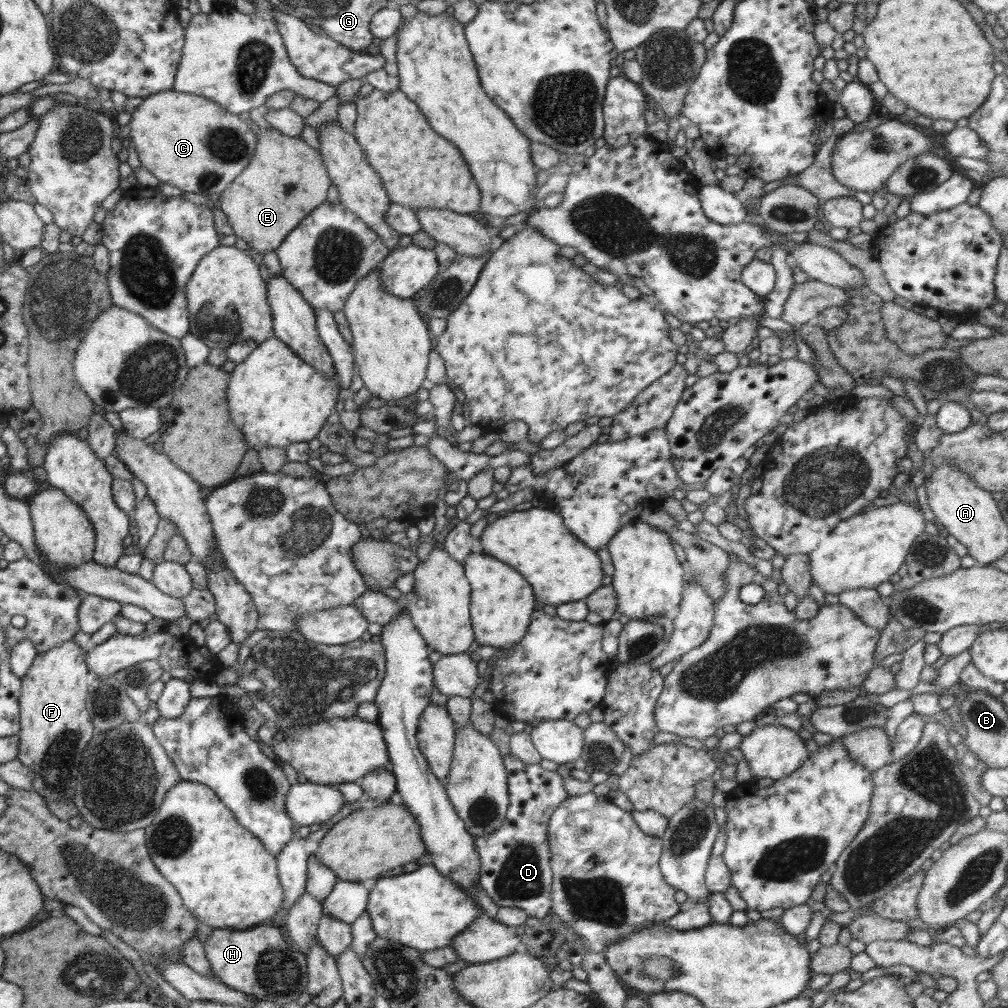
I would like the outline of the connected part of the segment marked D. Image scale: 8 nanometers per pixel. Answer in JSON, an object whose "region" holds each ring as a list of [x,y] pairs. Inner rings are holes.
{"region":[[[510,754],[509,756],[504,757],[504,767],[508,775],[508,794],[509,794],[509,805],[507,808],[506,817],[504,823],[500,826],[500,829],[494,831],[494,833],[482,837],[475,838],[475,847],[478,851],[480,857],[480,876],[479,876],[479,885],[485,890],[485,893],[499,906],[499,907],[516,907],[526,911],[528,916],[532,918],[546,918],[548,913],[551,910],[552,901],[551,901],[551,886],[553,881],[553,872],[550,864],[551,850],[549,849],[548,841],[548,824],[552,813],[556,810],[556,807],[569,795],[564,789],[564,781],[560,774],[556,771],[550,772],[550,770],[544,770],[540,764],[528,765],[527,763],[522,763],[520,759],[516,759],[514,755]]]}

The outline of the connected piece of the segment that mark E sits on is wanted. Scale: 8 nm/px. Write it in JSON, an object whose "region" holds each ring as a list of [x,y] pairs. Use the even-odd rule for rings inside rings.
{"region":[[[271,128],[257,134],[254,156],[248,166],[228,185],[219,198],[220,208],[228,217],[234,235],[249,243],[252,249],[264,256],[268,251],[276,251],[286,236],[300,224],[320,204],[326,202],[331,185],[321,152],[308,145],[301,136],[286,136]]]}

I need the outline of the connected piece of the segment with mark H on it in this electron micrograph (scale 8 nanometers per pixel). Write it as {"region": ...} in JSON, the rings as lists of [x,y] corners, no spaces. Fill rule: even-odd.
{"region":[[[268,922],[245,929],[216,928],[206,938],[204,948],[212,972],[228,988],[280,1005],[296,1001],[305,991],[308,982],[307,956],[292,950],[280,930]]]}

